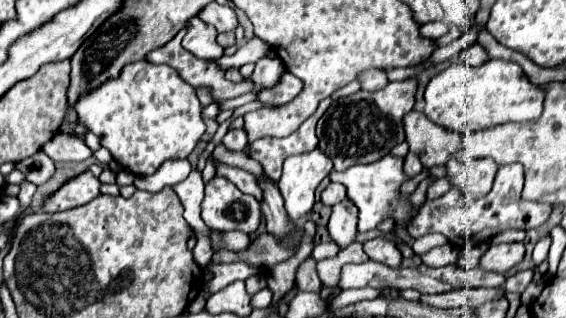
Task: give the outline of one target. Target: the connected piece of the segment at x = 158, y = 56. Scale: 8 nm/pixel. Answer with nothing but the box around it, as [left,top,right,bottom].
[146,30,254,102]

